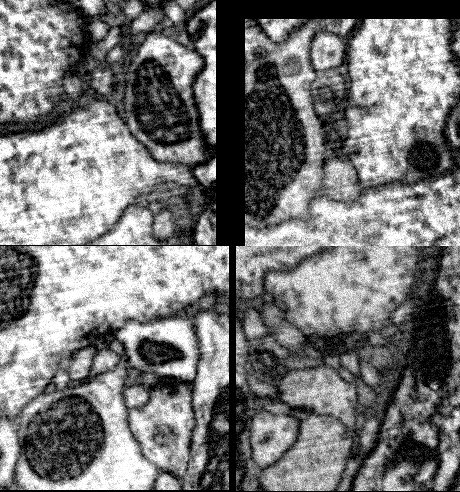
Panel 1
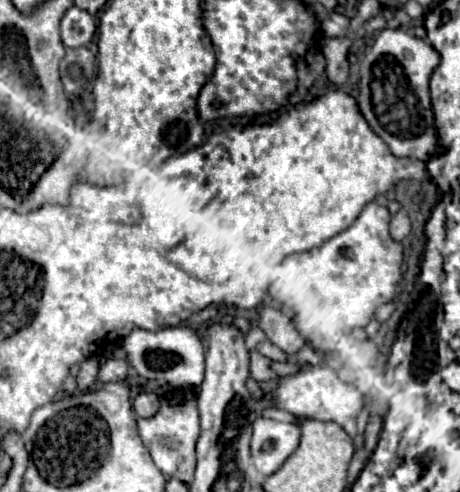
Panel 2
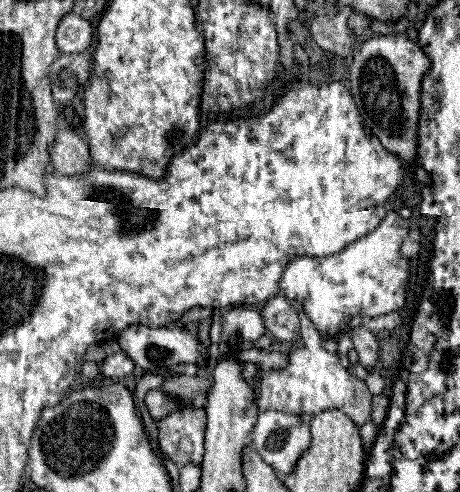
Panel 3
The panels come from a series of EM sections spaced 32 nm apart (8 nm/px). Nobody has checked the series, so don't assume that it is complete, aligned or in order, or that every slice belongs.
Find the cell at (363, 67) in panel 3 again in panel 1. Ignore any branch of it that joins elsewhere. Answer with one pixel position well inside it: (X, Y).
(160, 111)

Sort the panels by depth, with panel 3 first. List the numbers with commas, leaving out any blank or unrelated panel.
3, 2, 1

